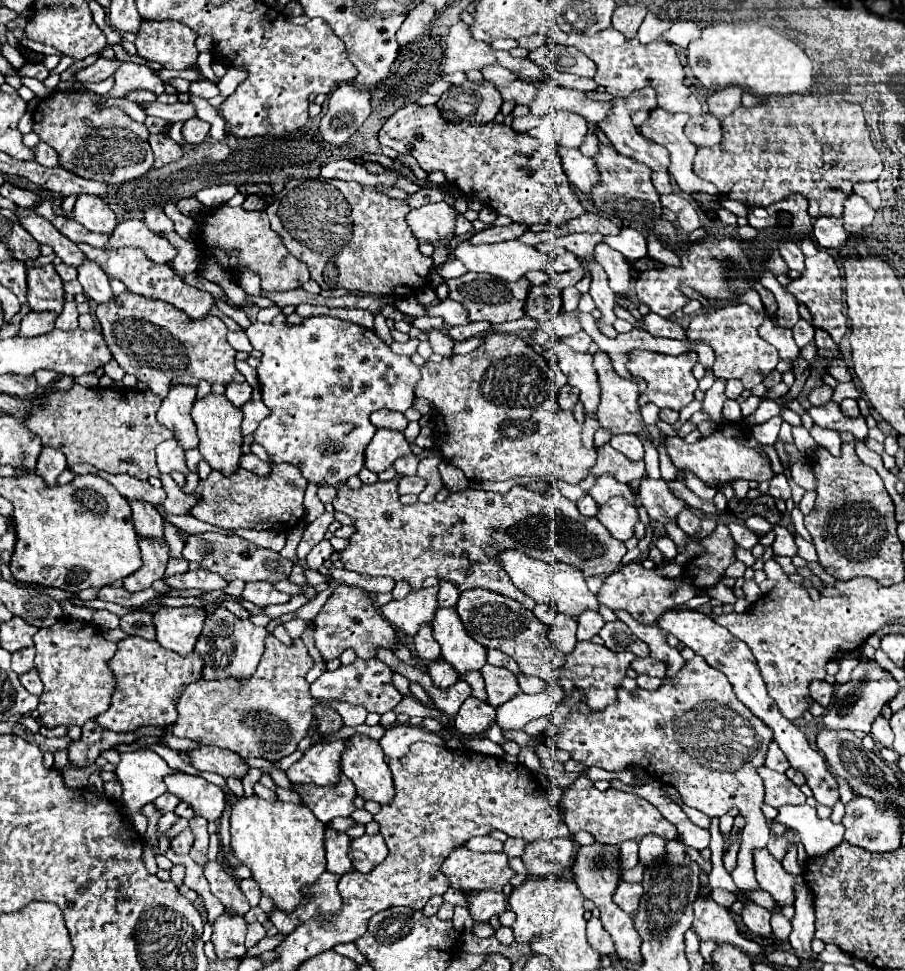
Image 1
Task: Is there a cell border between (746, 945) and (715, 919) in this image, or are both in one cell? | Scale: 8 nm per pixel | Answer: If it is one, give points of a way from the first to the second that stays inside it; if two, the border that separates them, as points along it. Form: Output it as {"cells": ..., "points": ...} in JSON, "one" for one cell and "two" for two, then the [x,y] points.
{"cells":"one","points":[[727,933]]}

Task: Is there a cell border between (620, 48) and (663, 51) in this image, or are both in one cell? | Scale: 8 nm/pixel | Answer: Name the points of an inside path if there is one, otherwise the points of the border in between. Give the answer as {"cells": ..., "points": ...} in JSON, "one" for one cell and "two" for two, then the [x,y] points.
{"cells":"one","points":[[638,51]]}

